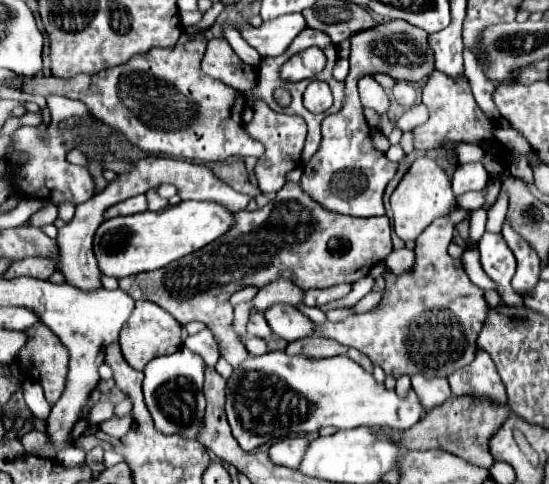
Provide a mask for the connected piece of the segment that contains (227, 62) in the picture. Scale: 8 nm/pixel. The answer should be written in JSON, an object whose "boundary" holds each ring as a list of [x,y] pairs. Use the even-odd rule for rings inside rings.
{"boundary":[[[213,38],[207,42],[201,66],[211,78],[217,78],[239,92],[251,90],[257,84],[255,68],[251,70],[247,64],[243,64],[241,58],[229,46],[229,42],[223,38]]]}

